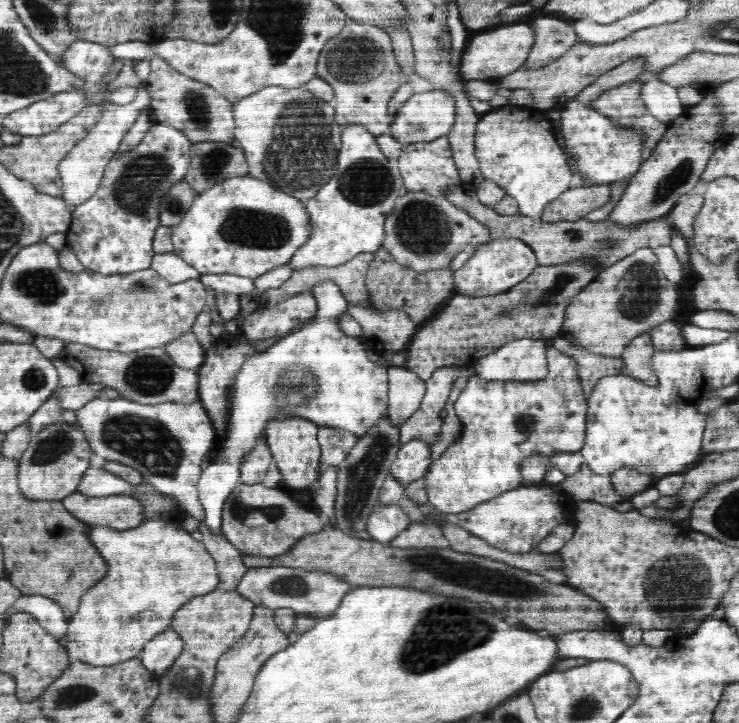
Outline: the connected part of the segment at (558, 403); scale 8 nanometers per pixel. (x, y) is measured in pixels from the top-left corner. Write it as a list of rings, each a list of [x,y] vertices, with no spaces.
[[[554,348],[546,352],[546,358],[549,371],[543,379],[488,381],[478,374],[468,378],[454,403],[463,429],[454,443],[429,466],[424,478],[429,503],[416,503],[424,516],[442,525],[442,535],[450,541],[448,548],[482,555],[539,575],[544,575],[552,566],[549,554],[543,556],[536,551],[513,554],[497,550],[458,524],[452,524],[446,514],[470,510],[481,502],[520,487],[524,479],[522,462],[533,458],[534,454],[553,458],[554,454],[579,452],[583,447],[589,404],[578,377],[579,364],[570,354]]]

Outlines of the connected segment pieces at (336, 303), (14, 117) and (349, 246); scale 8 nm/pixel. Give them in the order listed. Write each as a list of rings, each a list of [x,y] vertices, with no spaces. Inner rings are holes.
[[[326,279],[318,281],[315,286],[320,289],[314,293],[314,298],[318,303],[316,316],[312,318],[312,324],[287,334],[282,337],[278,344],[274,344],[269,349],[250,354],[244,366],[238,370],[233,378],[233,385],[230,386],[229,398],[229,419],[228,434],[222,442],[222,448],[216,456],[216,460],[202,470],[197,484],[199,501],[205,510],[206,529],[211,534],[223,536],[222,534],[222,512],[226,499],[230,493],[242,483],[240,476],[240,466],[246,454],[254,450],[269,425],[270,418],[299,417],[306,421],[311,421],[314,425],[329,426],[329,428],[347,430],[355,436],[365,436],[366,432],[376,426],[380,418],[389,416],[388,414],[388,370],[390,366],[379,366],[370,362],[368,358],[368,346],[359,337],[347,336],[338,325],[338,318],[347,312],[345,296],[336,286],[336,283]]]
[[[85,89],[59,93],[28,108],[8,114],[2,122],[2,128],[22,136],[53,132],[91,104],[84,94]]]
[[[361,125],[344,127],[336,174],[315,197],[304,202],[311,233],[290,259],[292,272],[313,266],[340,266],[358,254],[382,248],[385,222],[396,200],[409,190],[404,186],[399,167],[381,152],[375,138]]]

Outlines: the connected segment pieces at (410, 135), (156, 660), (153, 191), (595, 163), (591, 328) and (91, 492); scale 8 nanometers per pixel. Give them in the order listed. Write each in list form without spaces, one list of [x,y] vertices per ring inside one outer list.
[[[434,89],[414,94],[406,103],[397,107],[395,115],[391,118],[391,135],[401,143],[432,142],[452,130],[456,118],[456,106],[446,91]]]
[[[169,628],[146,643],[144,650],[141,650],[140,659],[148,671],[158,677],[166,672],[182,649],[183,640]]]
[[[155,123],[145,134],[138,146],[129,152],[118,152],[108,162],[96,192],[86,202],[80,203],[72,213],[72,221],[69,230],[66,233],[66,247],[70,249],[76,255],[76,257],[78,257],[78,260],[84,265],[84,268],[90,271],[96,271],[96,273],[111,275],[131,273],[137,270],[147,269],[151,266],[151,262],[155,254],[153,251],[153,238],[156,234],[156,230],[158,230],[158,228],[161,226],[159,209],[160,201],[173,184],[176,184],[179,180],[185,178],[185,174],[187,173],[187,170],[191,164],[192,146],[193,143],[190,142],[188,136],[186,136],[186,134],[182,133],[180,130],[173,128],[167,123]]]
[[[573,99],[568,102],[561,111],[562,134],[566,142],[566,162],[574,176],[585,176],[589,184],[608,184],[610,185],[609,202],[596,210],[586,214],[585,219],[590,222],[603,222],[610,216],[610,211],[618,202],[625,187],[620,186],[625,178],[636,174],[643,165],[643,149],[645,148],[646,136],[642,131],[633,128],[620,128],[610,120],[609,116],[596,112],[591,106],[580,105]]]
[[[642,247],[606,267],[588,286],[574,295],[564,312],[563,325],[558,336],[580,346],[586,353],[618,359],[636,336],[648,333],[663,322],[672,320],[681,301],[678,286],[662,273],[655,252],[650,247]]]
[[[89,468],[82,476],[76,492],[88,497],[101,497],[102,495],[122,494],[132,490],[134,485],[106,469]]]

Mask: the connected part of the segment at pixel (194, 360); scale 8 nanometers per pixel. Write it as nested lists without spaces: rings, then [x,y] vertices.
[[[190,332],[180,335],[165,344],[166,352],[173,358],[173,362],[182,369],[199,370],[202,366],[206,350],[199,344],[195,334]]]

